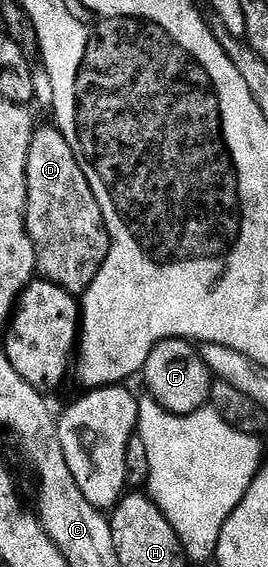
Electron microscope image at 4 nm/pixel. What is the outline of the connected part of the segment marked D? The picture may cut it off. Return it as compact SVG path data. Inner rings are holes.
M53 124L35 128L32 143L28 147L28 167L26 168L28 183L28 203L26 204L26 230L34 244L38 256L37 272L43 278L60 287L64 291L81 295L92 287L96 275L104 267L110 254L110 233L104 223L104 215L100 211L100 203L96 203L96 195L72 151L68 147L68 139Z

